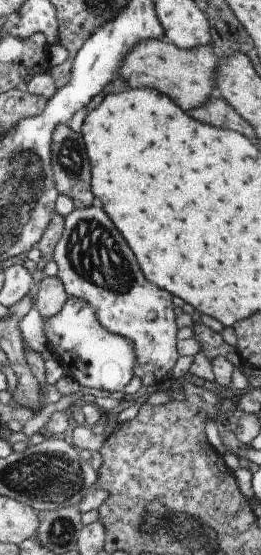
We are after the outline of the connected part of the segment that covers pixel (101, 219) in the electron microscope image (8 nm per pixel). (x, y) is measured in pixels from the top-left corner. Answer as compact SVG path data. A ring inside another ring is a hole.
M97 202L86 208L73 208L64 217L64 230L53 248L52 260L57 264L56 276L61 280L65 293L85 300L107 331L126 337L133 344L135 363L132 370L133 375L141 380L141 385L157 385L166 379L172 380L171 367L175 365L178 355L175 352L177 329L171 295L141 275L133 252Z

